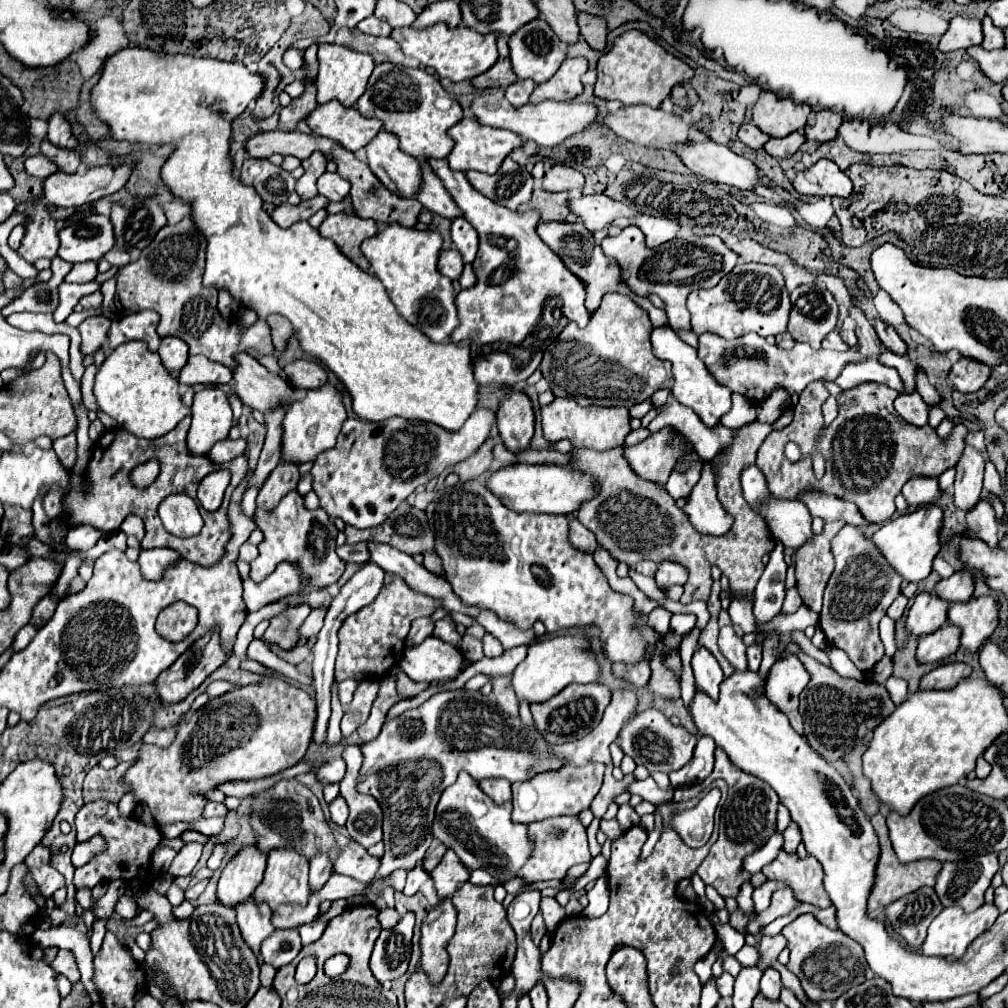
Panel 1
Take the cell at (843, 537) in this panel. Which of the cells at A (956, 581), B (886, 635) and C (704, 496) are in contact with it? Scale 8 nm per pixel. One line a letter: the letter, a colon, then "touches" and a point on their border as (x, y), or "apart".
A: apart
B: touches (879, 633)
C: apart

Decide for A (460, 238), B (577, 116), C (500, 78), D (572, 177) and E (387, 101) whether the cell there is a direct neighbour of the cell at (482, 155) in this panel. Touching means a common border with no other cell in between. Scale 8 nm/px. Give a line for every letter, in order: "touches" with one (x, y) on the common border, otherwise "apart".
A: apart
B: touches (496, 126)
C: apart
D: apart
E: touches (451, 137)

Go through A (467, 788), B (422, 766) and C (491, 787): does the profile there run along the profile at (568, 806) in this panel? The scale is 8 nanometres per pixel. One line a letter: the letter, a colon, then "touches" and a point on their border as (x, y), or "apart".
A: touches (512, 818)
B: touches (537, 773)
C: touches (511, 793)

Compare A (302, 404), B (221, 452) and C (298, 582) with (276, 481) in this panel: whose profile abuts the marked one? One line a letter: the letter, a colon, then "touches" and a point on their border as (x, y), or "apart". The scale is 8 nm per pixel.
A: touches (290, 462)
B: apart
C: apart

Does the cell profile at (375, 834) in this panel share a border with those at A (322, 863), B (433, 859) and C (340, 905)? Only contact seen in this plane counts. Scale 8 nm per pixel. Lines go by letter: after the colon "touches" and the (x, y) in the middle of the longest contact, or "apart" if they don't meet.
A: apart
B: apart
C: apart

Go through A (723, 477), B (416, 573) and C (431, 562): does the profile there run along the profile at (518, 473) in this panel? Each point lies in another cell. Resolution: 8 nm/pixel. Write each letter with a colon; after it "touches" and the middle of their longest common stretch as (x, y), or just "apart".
A: touches (592, 481)
B: apart
C: apart

